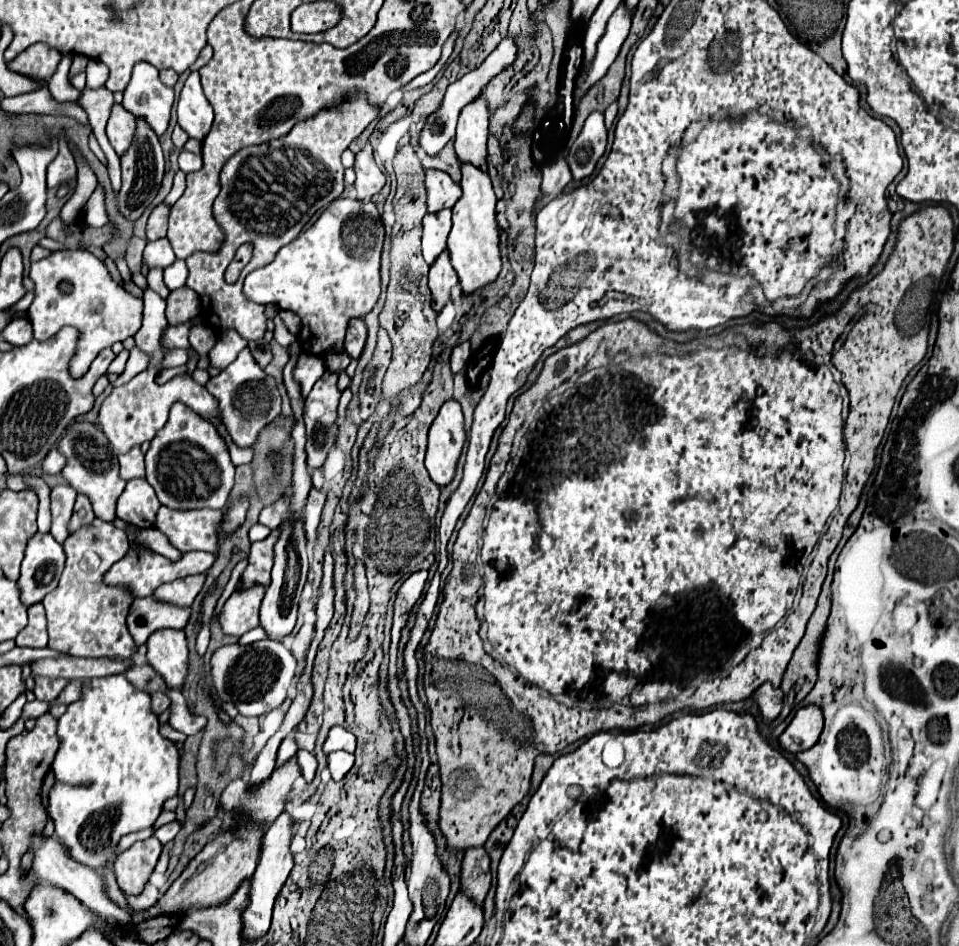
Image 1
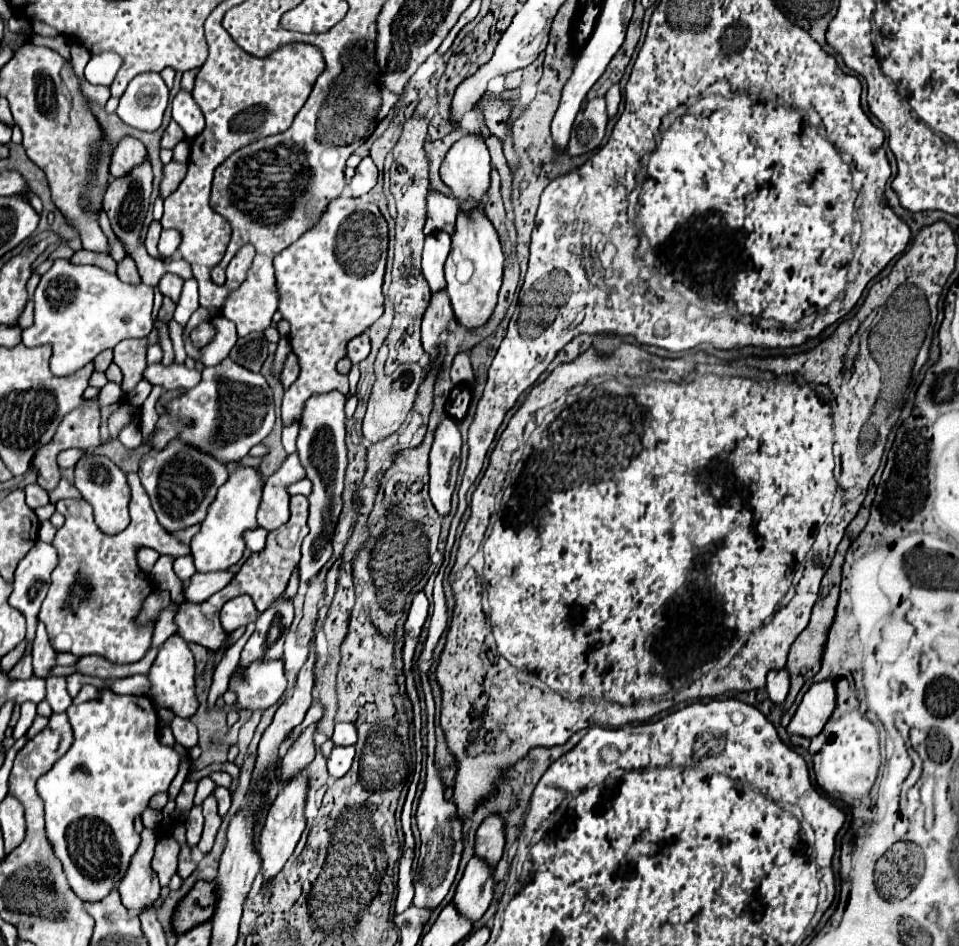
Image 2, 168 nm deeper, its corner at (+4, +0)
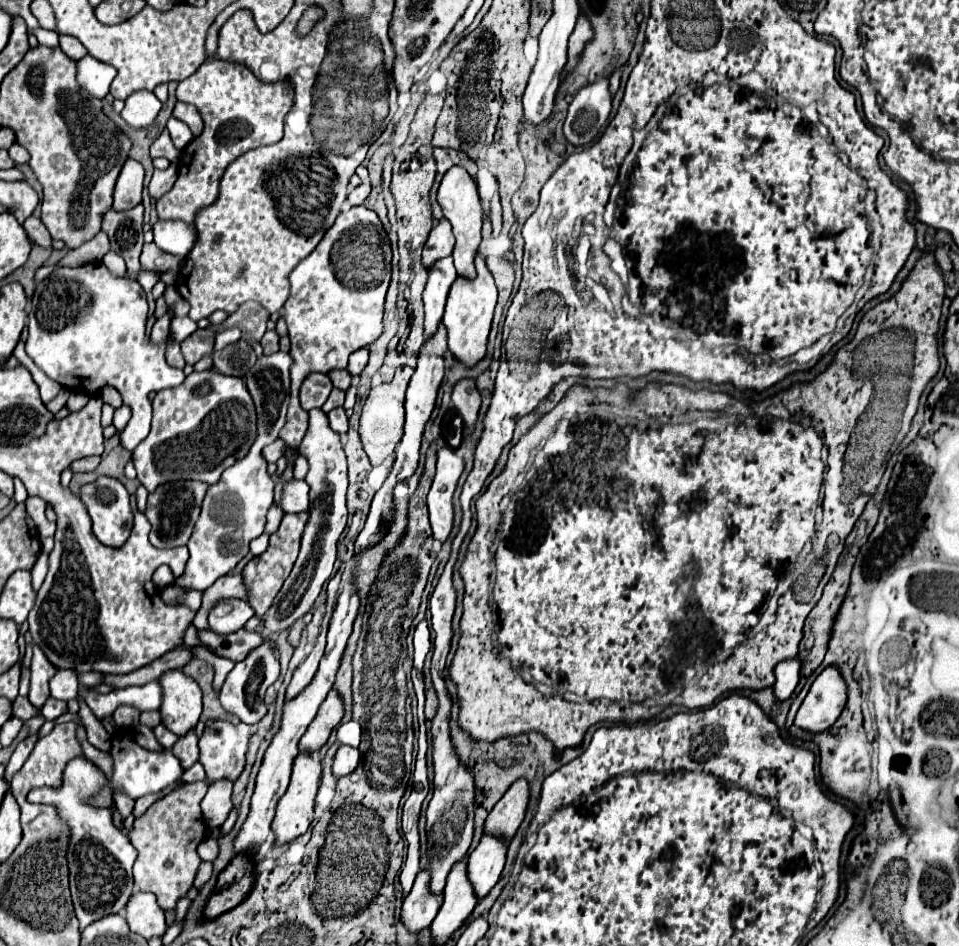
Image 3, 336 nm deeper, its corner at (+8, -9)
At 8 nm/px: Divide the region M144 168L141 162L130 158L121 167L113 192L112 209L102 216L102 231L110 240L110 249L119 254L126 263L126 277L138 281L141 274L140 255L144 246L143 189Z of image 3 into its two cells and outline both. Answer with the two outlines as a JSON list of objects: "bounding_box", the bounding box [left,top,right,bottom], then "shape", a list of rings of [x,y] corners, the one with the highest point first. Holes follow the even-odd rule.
[{"bounding_box":[112,158,144,211],"shape":[[[130,158],[121,167],[113,192],[112,209],[125,211],[142,202],[144,168],[141,162]]]},{"bounding_box":[102,204,144,281],"shape":[[[143,204],[118,211],[114,209],[102,216],[102,231],[110,240],[110,249],[126,263],[126,277],[138,281],[141,274],[140,255],[144,246]]]}]

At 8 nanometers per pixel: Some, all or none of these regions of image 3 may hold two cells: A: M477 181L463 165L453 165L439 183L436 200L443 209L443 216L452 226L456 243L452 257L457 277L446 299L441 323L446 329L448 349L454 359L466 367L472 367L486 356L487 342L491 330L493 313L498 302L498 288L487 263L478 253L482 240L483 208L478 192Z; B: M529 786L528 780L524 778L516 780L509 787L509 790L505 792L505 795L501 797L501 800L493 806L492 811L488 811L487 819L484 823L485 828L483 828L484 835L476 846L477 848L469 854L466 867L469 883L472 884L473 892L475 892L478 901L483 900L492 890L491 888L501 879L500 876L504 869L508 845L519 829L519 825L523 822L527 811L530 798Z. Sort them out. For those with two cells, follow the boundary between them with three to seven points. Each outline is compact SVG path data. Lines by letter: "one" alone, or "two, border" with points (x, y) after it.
A: two, border (477, 252), (473, 263), (475, 274), (471, 278), (460, 274), (457, 275)
B: two, border (484, 835), (493, 834), (507, 845)

